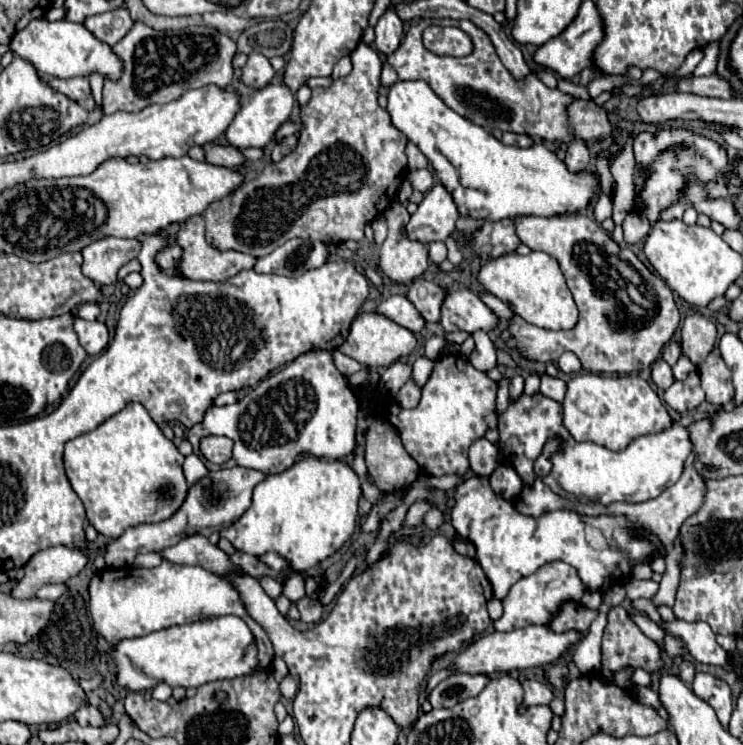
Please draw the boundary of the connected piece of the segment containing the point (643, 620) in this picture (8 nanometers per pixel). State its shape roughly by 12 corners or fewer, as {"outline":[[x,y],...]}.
{"outline":[[633,615],[637,627],[663,645],[665,631],[645,615]]}

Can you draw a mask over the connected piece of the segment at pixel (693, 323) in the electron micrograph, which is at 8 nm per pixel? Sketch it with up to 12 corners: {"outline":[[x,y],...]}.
{"outline":[[693,313],[683,321],[681,349],[697,367],[713,351],[717,329]]}

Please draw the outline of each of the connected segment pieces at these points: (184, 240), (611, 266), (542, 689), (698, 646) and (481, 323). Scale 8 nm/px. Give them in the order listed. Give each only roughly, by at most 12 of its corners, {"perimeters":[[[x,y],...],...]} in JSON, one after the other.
{"perimeters":[[[201,215],[181,223],[179,269],[195,281],[227,281],[255,257],[205,241]],[[581,213],[523,215],[559,261],[579,323],[511,319],[525,357],[647,369],[681,319],[673,291]],[[523,683],[524,698],[519,711],[533,705],[549,705],[553,699],[545,683]],[[661,621],[699,663],[727,667],[711,627],[703,621]],[[469,289],[449,291],[445,333],[491,331],[499,317]]]}

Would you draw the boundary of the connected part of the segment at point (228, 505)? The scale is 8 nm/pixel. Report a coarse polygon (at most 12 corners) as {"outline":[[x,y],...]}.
{"outline":[[231,467],[193,483],[179,511],[127,529],[107,545],[107,567],[209,537],[251,505],[261,471]]}

